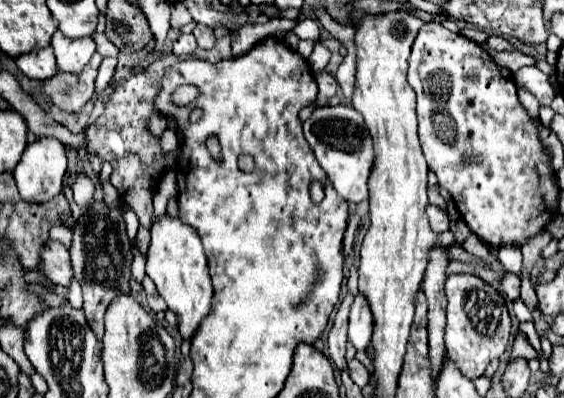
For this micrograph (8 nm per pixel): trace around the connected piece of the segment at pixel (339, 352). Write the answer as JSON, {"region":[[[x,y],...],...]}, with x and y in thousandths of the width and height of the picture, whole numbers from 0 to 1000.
{"region":[[[615,741],[608,751],[608,761],[598,776],[594,791],[594,812],[583,832],[583,857],[580,857],[580,882],[583,882],[583,902],[590,907],[590,917],[601,932],[615,927],[615,907],[612,907],[612,862],[615,862],[615,796],[619,796],[619,776],[626,761],[626,741]]]}

